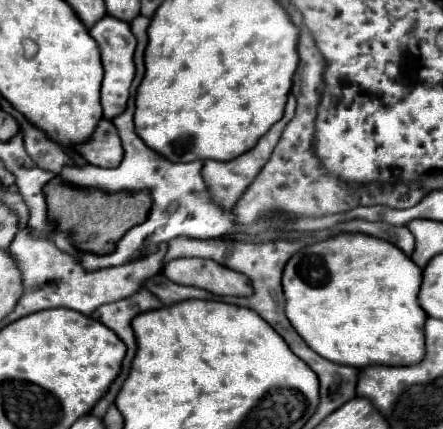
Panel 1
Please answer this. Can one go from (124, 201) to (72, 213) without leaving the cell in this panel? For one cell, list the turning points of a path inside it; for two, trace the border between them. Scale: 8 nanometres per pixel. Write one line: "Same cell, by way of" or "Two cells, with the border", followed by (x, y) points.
Same cell, by way of (98, 201)

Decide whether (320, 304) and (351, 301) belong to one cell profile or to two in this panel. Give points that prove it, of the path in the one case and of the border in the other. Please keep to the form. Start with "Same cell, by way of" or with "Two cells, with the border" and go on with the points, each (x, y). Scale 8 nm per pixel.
Same cell, by way of (336, 313)

